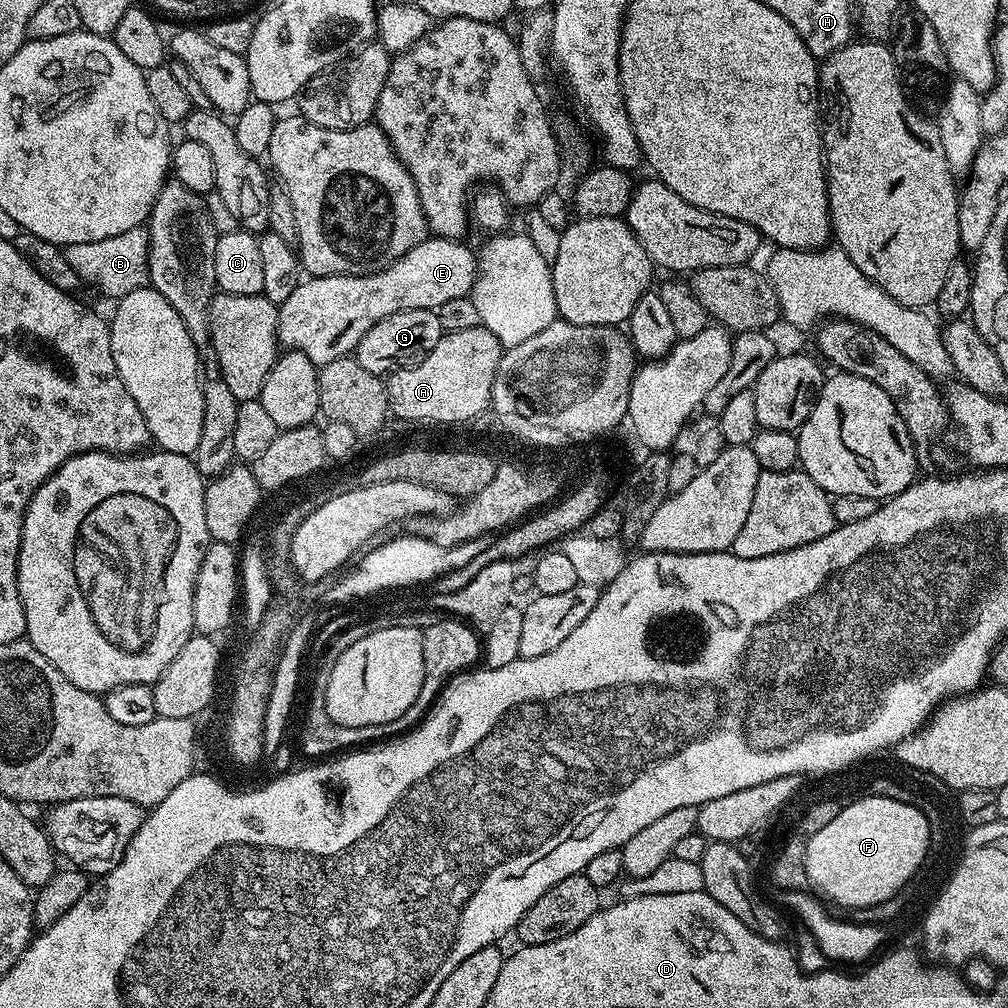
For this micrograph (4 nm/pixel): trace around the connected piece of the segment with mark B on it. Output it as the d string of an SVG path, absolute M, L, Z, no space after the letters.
M138 226L98 242L72 243L63 252L67 264L80 277L97 284L99 290L113 300L119 300L134 289L143 288L149 283L149 236L145 227Z

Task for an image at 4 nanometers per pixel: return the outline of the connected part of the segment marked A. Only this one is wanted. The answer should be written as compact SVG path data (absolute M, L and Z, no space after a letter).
M482 326L441 336L438 346L430 350L426 359L406 368L397 368L387 377L391 415L398 420L427 420L440 424L483 417L492 402L492 387L501 355L498 338Z

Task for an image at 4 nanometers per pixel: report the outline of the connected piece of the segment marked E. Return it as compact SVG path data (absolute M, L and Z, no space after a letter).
M432 236L406 254L395 257L389 268L369 276L345 274L301 279L298 290L278 305L276 339L285 349L306 354L312 364L329 364L334 358L355 353L362 334L366 334L374 322L390 318L390 314L415 308L436 310L452 298L468 296L476 281L477 259L477 253L471 252L464 242Z

